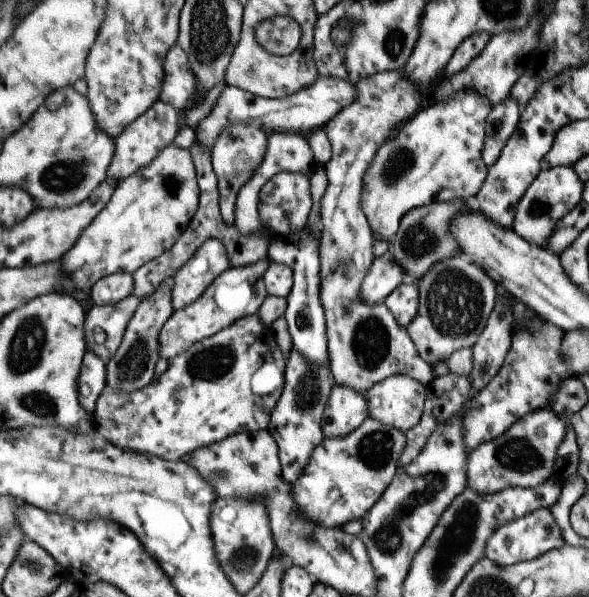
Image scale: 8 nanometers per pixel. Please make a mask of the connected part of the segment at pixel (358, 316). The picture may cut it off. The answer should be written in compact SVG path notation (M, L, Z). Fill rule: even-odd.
M403 69L381 72L358 80L354 83L354 92L356 92L354 102L350 106L342 108L334 118L330 118L330 122L326 122L321 128L331 146L330 158L323 165L327 181L326 190L320 198L322 228L318 244L319 297L325 316L329 372L332 373L334 384L358 391L358 394L364 394L375 383L392 374L409 375L416 382L426 386L435 377L432 374L432 367L418 356L406 329L394 320L392 313L383 302L368 306L360 298L360 284L374 258L372 233L360 206L360 190L362 176L378 147L389 137L390 132L414 116L427 100L406 80Z

